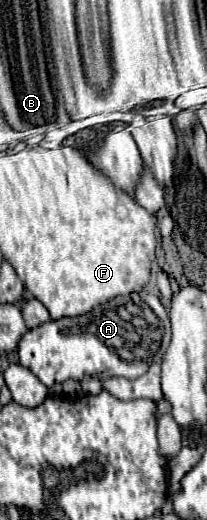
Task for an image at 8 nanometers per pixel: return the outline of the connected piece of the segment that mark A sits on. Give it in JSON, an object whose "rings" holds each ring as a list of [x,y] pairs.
{"rings":[[[117,296],[103,304],[103,308],[95,308],[83,316],[77,318],[61,318],[47,322],[35,330],[29,330],[21,342],[19,342],[19,362],[21,366],[29,368],[45,386],[53,386],[55,382],[65,380],[83,380],[85,374],[103,374],[103,378],[109,376],[123,376],[123,378],[139,378],[143,376],[149,366],[163,358],[165,346],[171,342],[171,324],[167,318],[167,308],[161,304],[161,300],[151,298],[149,308],[153,310],[155,318],[147,318],[143,304],[137,304],[131,296]]]}

